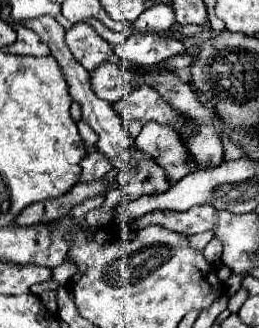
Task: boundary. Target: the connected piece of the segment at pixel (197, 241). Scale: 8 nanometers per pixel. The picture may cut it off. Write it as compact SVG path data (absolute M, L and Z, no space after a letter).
M202 232L202 234L184 234L188 240L190 240L190 244L192 244L192 250L196 248L200 248L200 250L204 250L206 248L206 244L212 240L212 232Z

